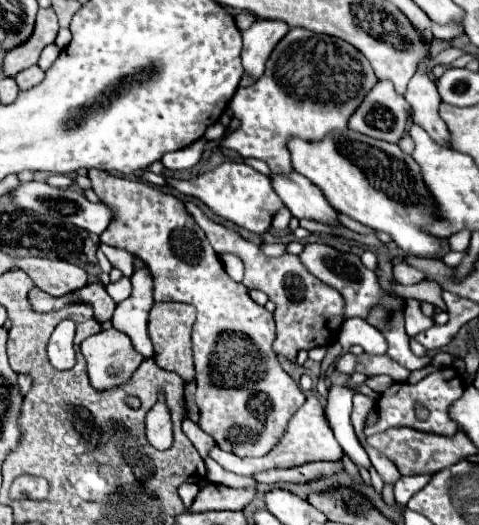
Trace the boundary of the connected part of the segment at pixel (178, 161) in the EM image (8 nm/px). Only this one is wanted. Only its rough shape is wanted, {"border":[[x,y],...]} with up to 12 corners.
{"border":[[207,140],[165,154],[163,166],[185,170],[199,162]]}

